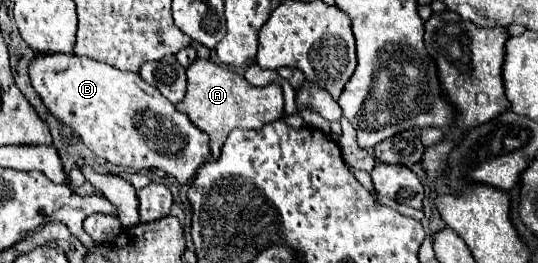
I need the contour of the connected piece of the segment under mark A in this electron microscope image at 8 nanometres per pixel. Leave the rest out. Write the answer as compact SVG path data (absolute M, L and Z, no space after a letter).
M197 58L187 68L187 94L183 102L175 106L179 112L185 112L197 128L209 134L211 154L209 160L219 158L221 148L227 140L227 134L235 128L245 130L261 130L261 126L281 118L283 114L283 92L279 84L269 84L265 88L251 86L241 74L231 72L211 60Z

